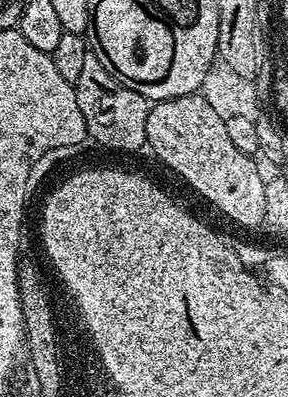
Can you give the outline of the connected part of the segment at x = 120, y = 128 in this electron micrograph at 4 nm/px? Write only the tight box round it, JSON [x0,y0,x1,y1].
[74,53,152,151]

